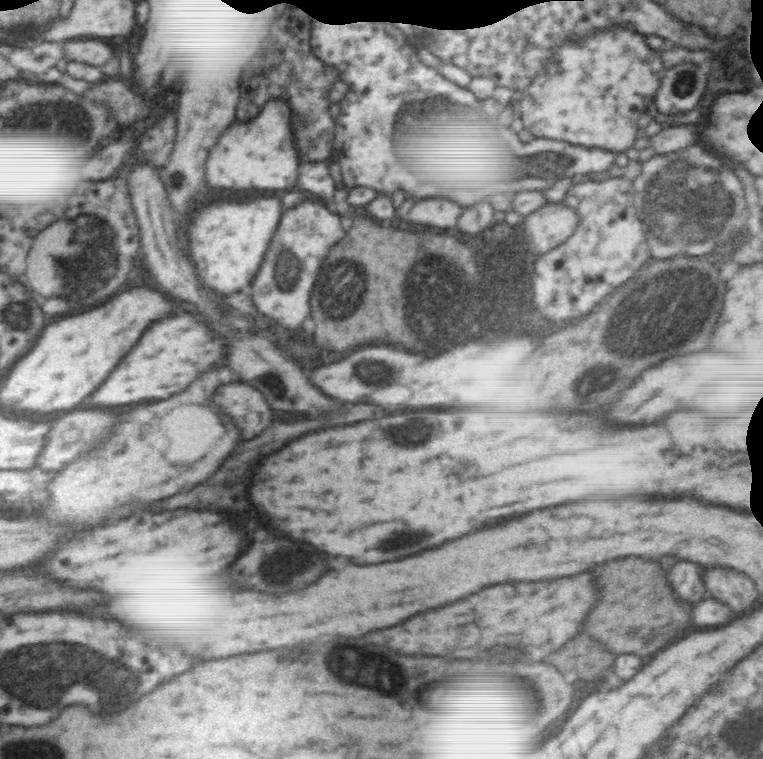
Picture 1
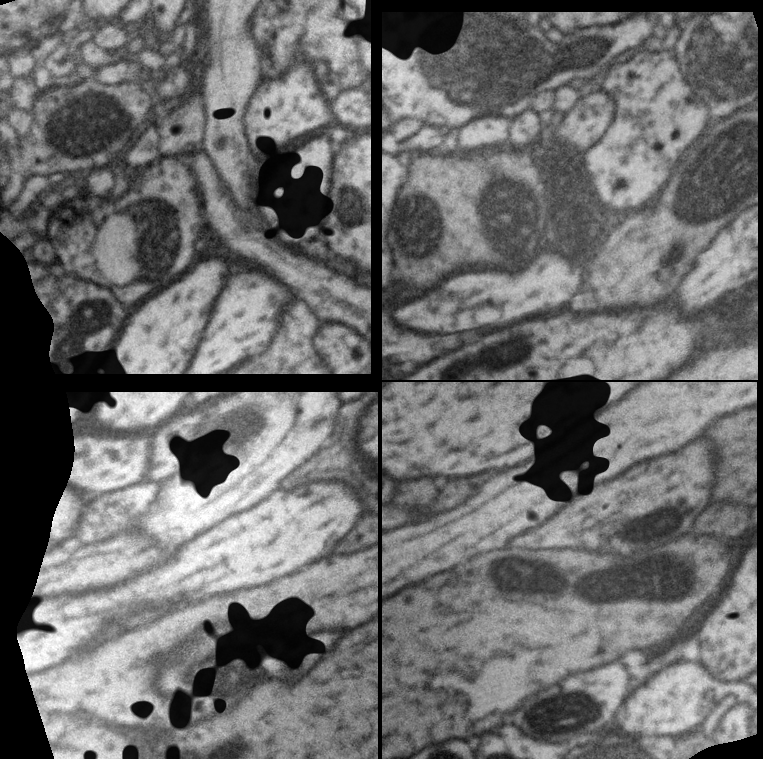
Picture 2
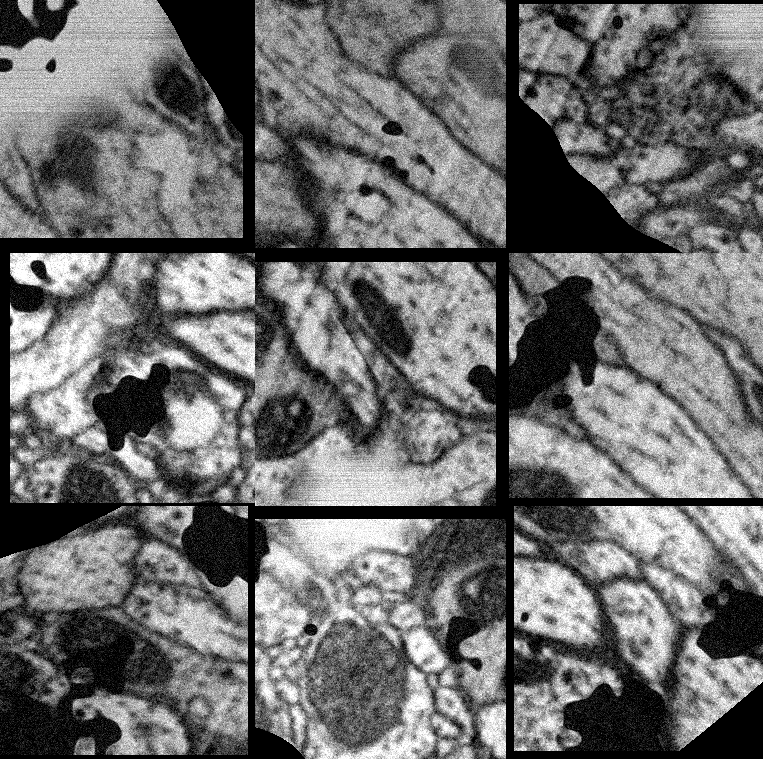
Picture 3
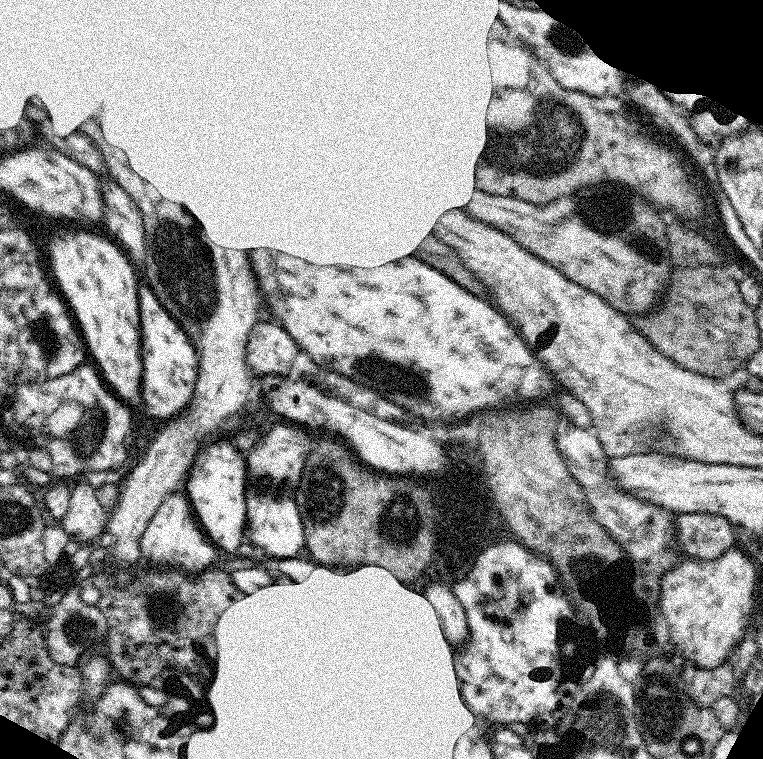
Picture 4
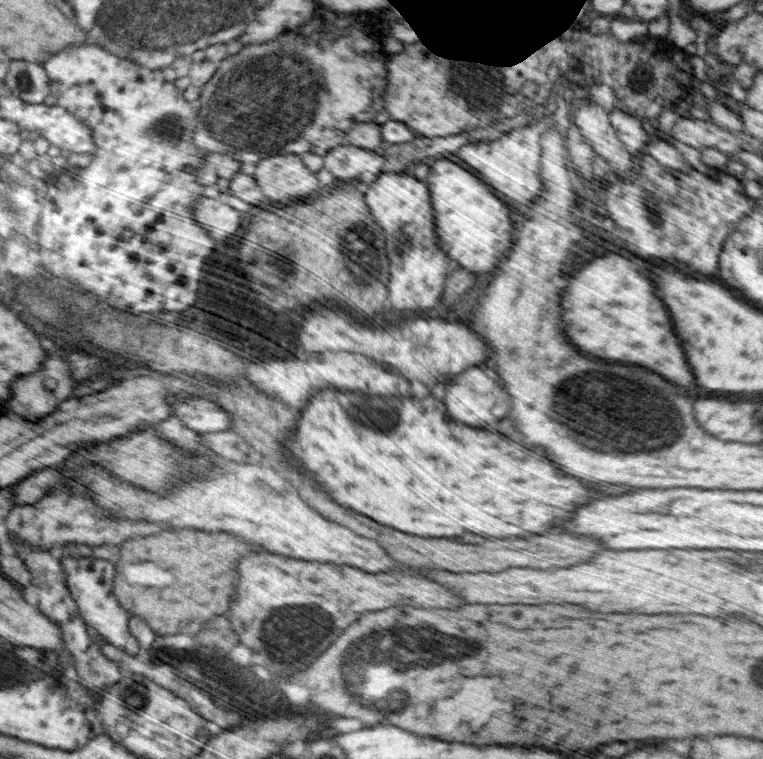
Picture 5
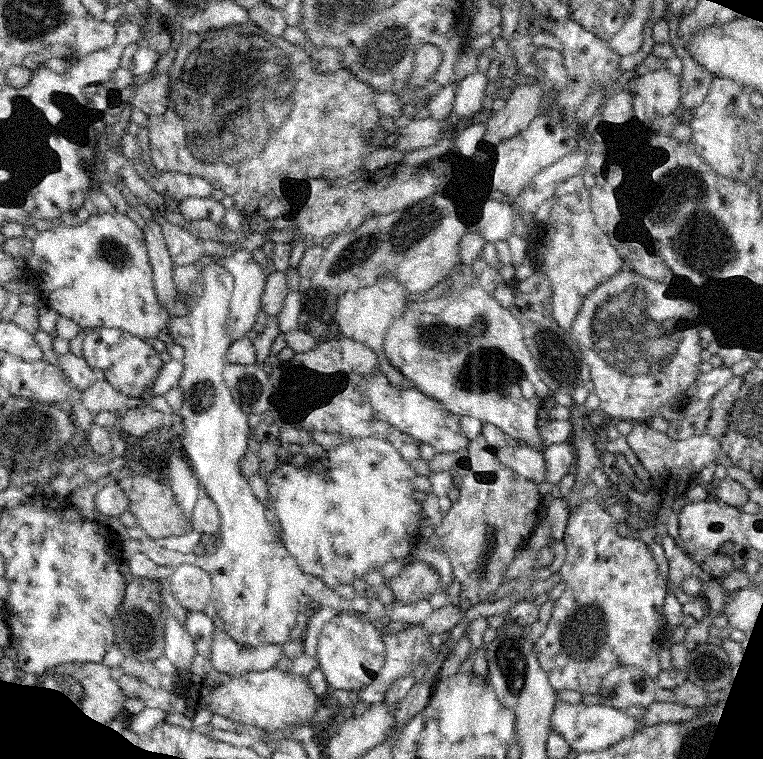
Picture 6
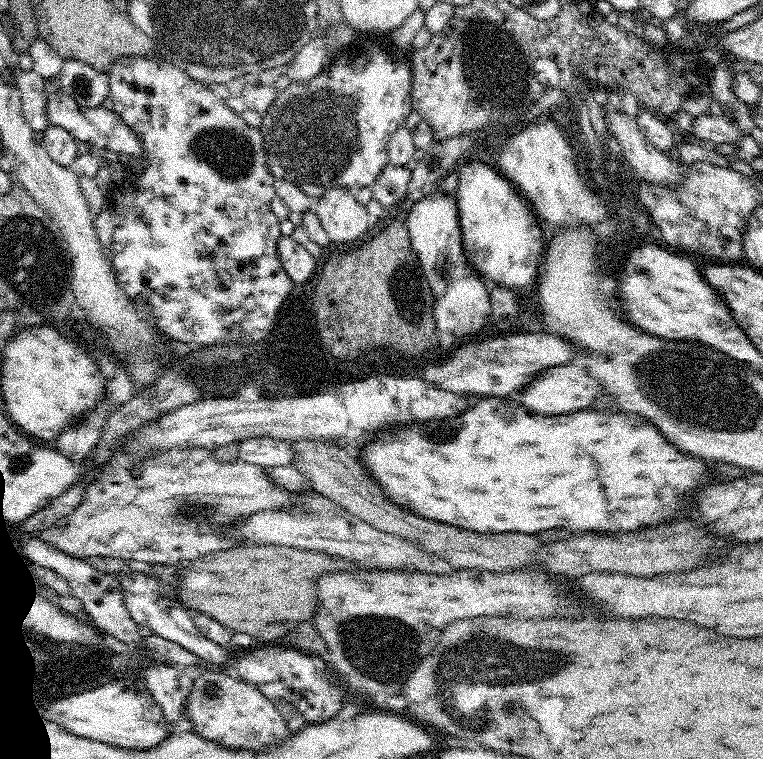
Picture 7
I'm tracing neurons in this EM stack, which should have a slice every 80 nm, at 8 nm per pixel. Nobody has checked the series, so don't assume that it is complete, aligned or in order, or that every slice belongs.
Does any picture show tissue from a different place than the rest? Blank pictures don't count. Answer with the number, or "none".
6

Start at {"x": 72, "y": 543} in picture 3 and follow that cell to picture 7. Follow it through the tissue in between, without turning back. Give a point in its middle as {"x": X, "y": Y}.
{"x": 49, "y": 386}

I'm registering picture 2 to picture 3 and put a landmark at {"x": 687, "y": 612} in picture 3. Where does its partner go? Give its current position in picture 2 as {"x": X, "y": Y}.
{"x": 82, "y": 519}

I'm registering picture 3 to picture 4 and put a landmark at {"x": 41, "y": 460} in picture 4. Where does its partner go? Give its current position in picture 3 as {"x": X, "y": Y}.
{"x": 156, "y": 452}

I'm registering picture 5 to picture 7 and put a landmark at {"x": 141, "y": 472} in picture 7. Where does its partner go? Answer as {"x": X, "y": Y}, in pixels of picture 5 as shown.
{"x": 104, "y": 447}

